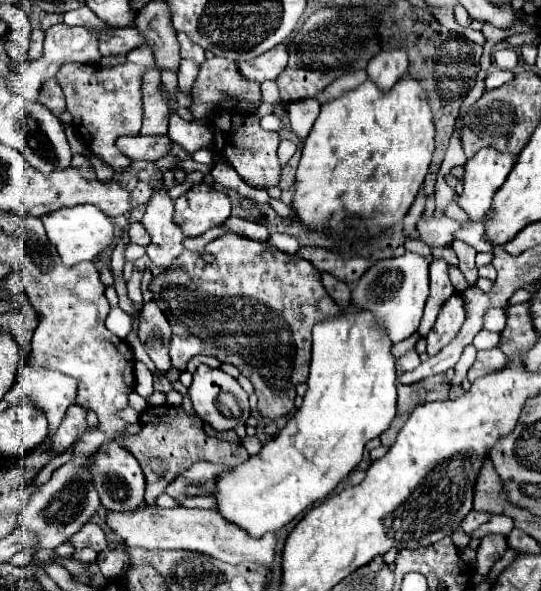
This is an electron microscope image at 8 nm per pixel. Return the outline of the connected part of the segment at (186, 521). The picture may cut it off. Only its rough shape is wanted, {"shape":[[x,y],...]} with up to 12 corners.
{"shape":[[215,509],[107,513],[129,545],[269,567],[277,535],[253,539]]}

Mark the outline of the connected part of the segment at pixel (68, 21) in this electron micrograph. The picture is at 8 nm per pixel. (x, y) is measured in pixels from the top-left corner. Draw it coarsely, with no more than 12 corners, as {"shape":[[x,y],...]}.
{"shape":[[87,5],[65,13],[65,25],[101,27]]}

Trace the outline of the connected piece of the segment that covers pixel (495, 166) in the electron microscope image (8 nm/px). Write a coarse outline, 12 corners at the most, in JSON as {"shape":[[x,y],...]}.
{"shape":[[483,147],[465,163],[459,205],[481,219],[517,157]]}

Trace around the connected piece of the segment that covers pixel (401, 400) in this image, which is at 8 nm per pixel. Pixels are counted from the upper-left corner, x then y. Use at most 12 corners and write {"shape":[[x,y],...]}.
{"shape":[[443,375],[397,385],[397,415],[381,433],[393,445],[411,411],[449,397]]}

